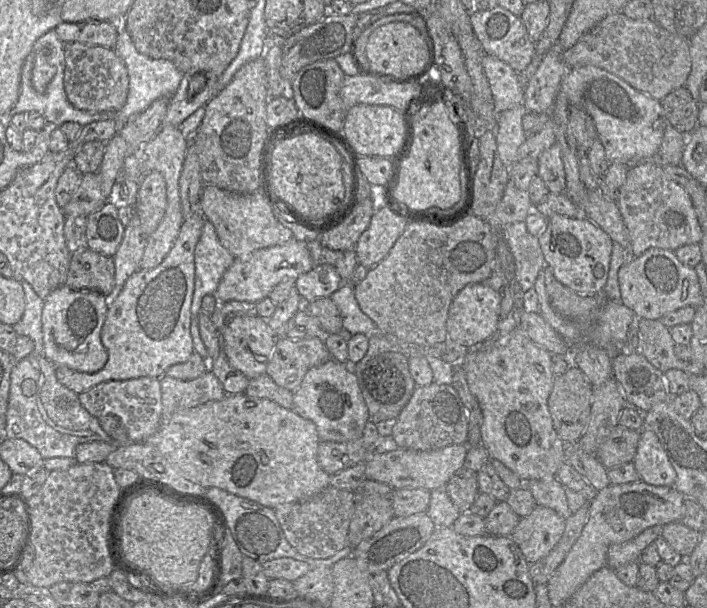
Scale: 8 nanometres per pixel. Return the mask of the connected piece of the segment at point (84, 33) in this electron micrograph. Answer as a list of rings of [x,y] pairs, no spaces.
[[[110,21],[61,22],[54,29],[63,44],[83,43],[114,49],[117,32]]]

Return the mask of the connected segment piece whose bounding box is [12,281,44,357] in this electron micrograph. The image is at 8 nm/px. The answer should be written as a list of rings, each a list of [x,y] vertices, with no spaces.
[[[21,281],[25,294],[25,309],[21,319],[13,326],[17,335],[25,335],[34,341],[32,356],[43,354],[42,309],[44,300],[41,299],[26,281]]]

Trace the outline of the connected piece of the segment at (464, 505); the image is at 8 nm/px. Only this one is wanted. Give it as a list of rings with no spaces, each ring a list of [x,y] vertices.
[[[461,467],[449,477],[444,491],[456,508],[462,512],[469,512],[471,503],[478,493],[476,471]]]

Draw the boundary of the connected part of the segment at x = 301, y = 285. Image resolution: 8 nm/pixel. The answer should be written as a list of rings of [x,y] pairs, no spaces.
[[[321,264],[294,282],[294,291],[305,303],[332,296],[343,288],[343,280],[331,264]]]

